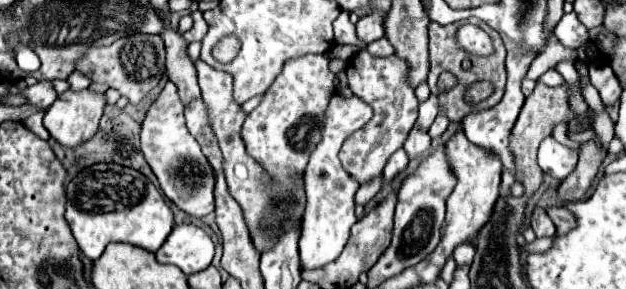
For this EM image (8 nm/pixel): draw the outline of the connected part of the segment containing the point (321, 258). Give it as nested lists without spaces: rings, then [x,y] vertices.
[[[334,95],[324,113],[324,127],[322,137],[316,143],[310,161],[304,171],[304,185],[306,185],[306,211],[302,219],[302,235],[300,235],[300,261],[302,269],[316,269],[334,261],[350,235],[350,227],[356,223],[354,215],[354,195],[358,191],[358,181],[342,167],[338,159],[338,151],[346,137],[354,131],[364,127],[372,119],[372,109],[356,95],[340,97]]]

